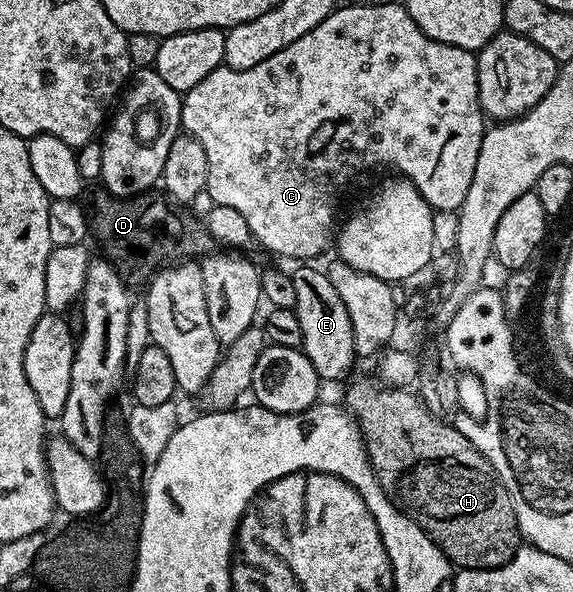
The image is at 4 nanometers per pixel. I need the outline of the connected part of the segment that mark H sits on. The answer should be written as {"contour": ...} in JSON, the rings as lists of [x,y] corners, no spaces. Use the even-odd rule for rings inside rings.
{"contour":[[[367,376],[354,380],[346,385],[345,407],[359,426],[377,482],[389,499],[403,509],[414,524],[421,526],[421,530],[447,555],[452,565],[460,569],[496,568],[512,560],[521,546],[513,498],[499,481],[499,475],[485,454],[481,454],[481,450],[477,450],[477,446],[473,446],[473,442],[469,442],[469,438],[465,438],[454,423],[446,424],[439,420],[443,418],[431,412],[416,393],[414,396],[414,391],[392,388]]]}

